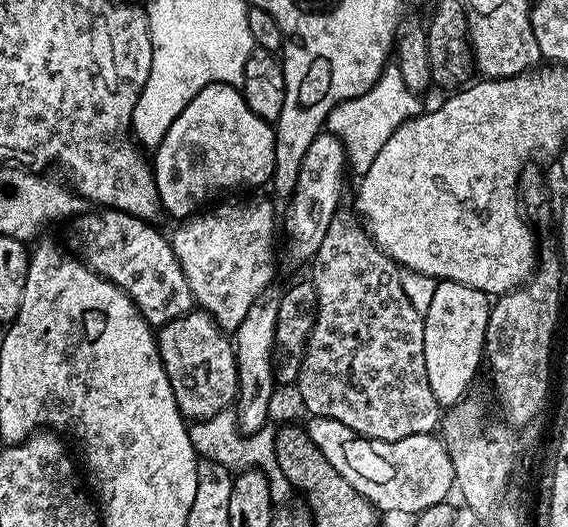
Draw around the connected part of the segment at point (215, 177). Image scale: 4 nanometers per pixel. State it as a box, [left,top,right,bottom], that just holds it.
[154,83,275,221]

